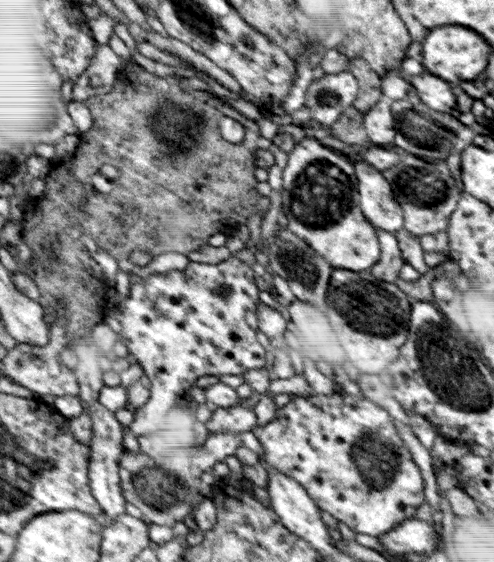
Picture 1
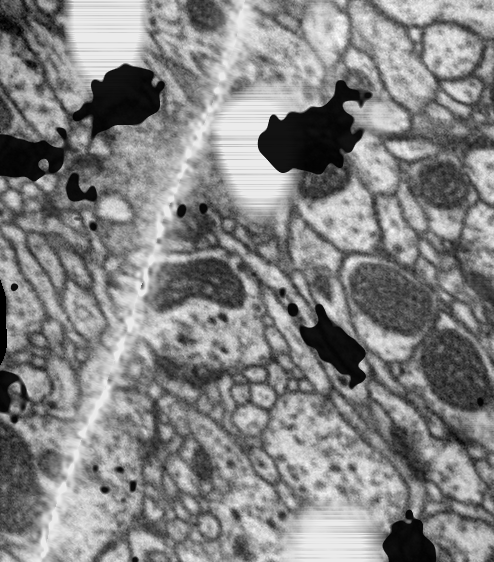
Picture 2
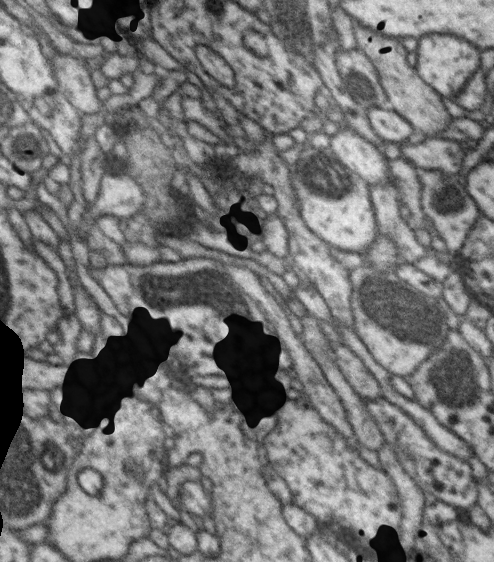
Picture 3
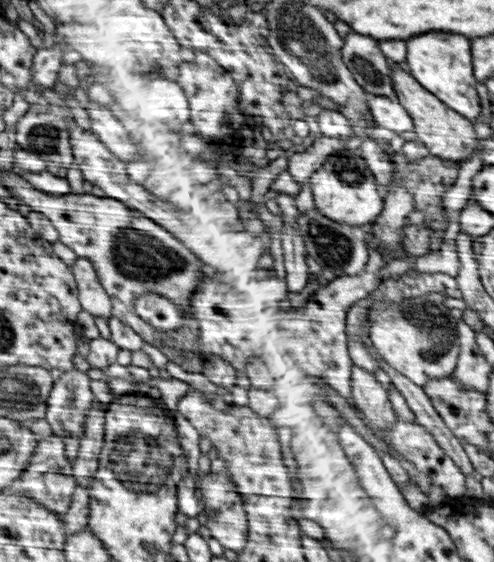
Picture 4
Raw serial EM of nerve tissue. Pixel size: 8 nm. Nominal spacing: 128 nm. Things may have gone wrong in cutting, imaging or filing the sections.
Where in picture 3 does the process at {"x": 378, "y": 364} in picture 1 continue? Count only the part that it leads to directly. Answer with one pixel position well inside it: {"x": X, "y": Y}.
{"x": 401, "y": 328}

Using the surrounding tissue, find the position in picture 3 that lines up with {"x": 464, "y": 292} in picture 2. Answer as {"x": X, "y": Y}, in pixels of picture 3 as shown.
{"x": 462, "y": 300}

